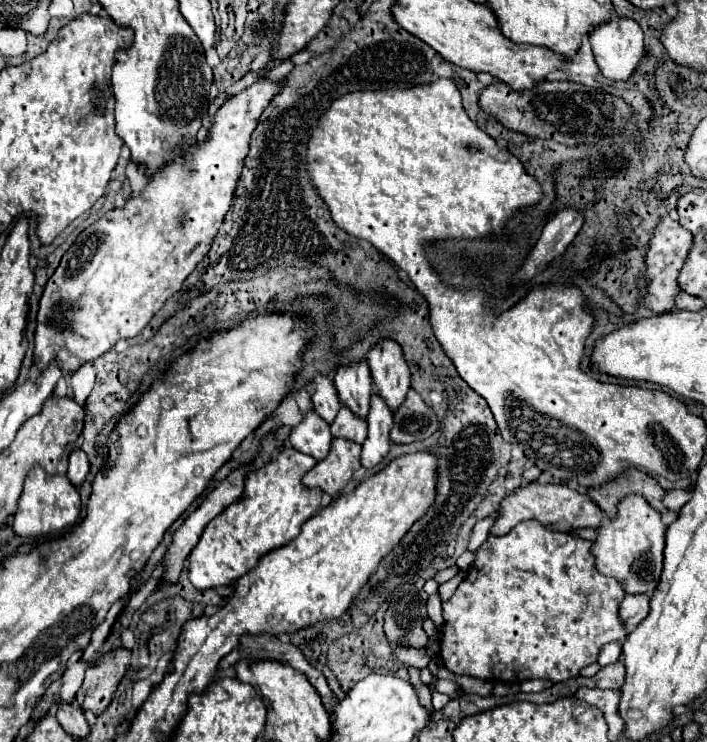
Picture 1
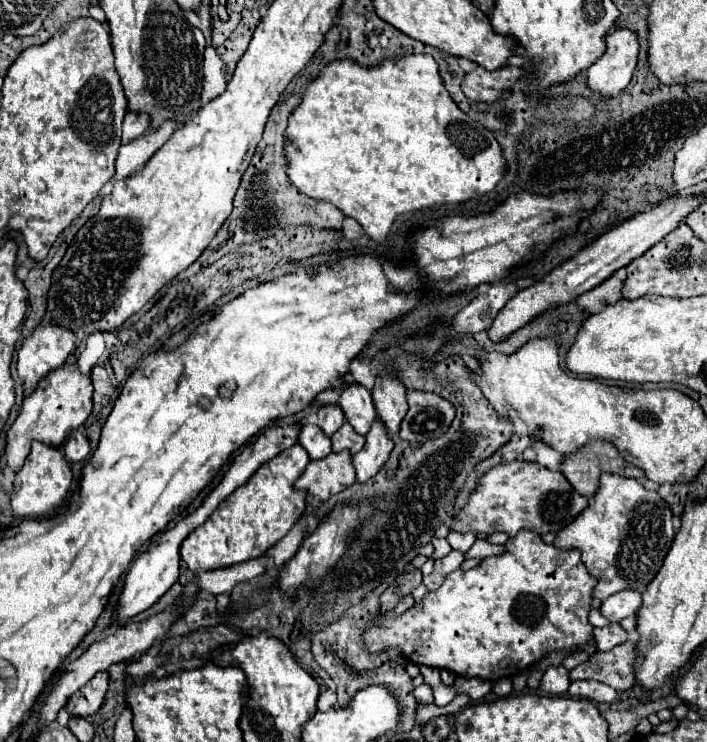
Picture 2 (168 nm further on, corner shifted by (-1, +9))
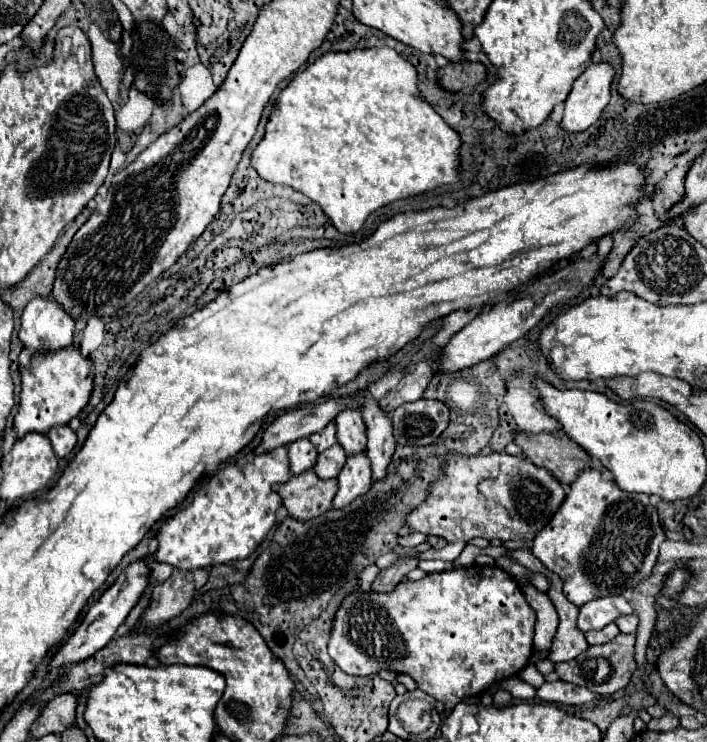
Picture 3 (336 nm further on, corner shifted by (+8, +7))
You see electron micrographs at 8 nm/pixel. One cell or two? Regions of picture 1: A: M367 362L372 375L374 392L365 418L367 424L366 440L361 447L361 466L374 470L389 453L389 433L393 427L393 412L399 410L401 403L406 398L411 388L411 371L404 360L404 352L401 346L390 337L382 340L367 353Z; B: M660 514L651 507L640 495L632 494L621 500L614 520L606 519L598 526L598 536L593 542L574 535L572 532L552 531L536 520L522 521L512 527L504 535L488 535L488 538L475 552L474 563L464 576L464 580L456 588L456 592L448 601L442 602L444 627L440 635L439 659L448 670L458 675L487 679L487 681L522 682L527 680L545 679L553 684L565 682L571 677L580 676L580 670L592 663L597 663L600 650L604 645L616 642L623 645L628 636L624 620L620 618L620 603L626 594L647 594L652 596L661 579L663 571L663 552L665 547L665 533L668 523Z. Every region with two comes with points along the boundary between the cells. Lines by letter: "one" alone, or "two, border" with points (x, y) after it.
A: two, border (374, 391), (384, 401), (393, 411)
B: two, border (593, 542), (591, 552), (595, 557), (595, 568), (602, 574), (612, 576), (626, 593)

